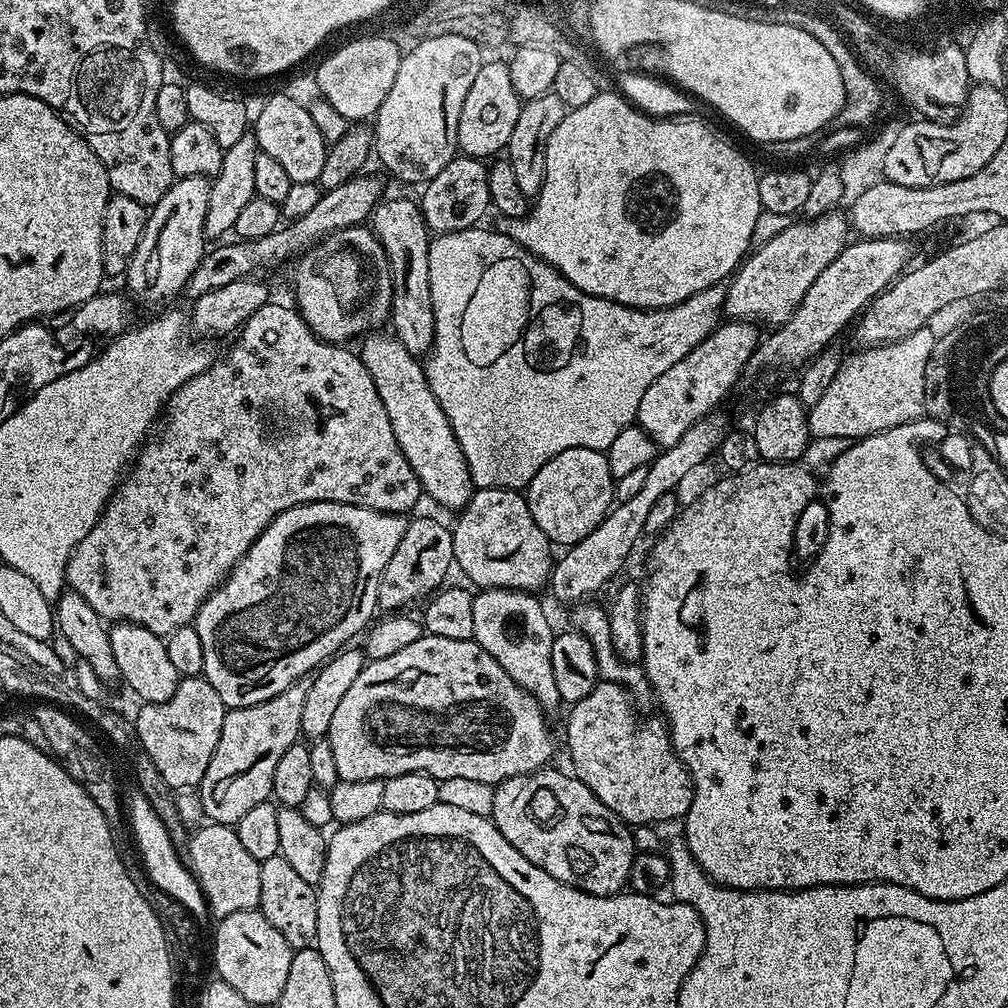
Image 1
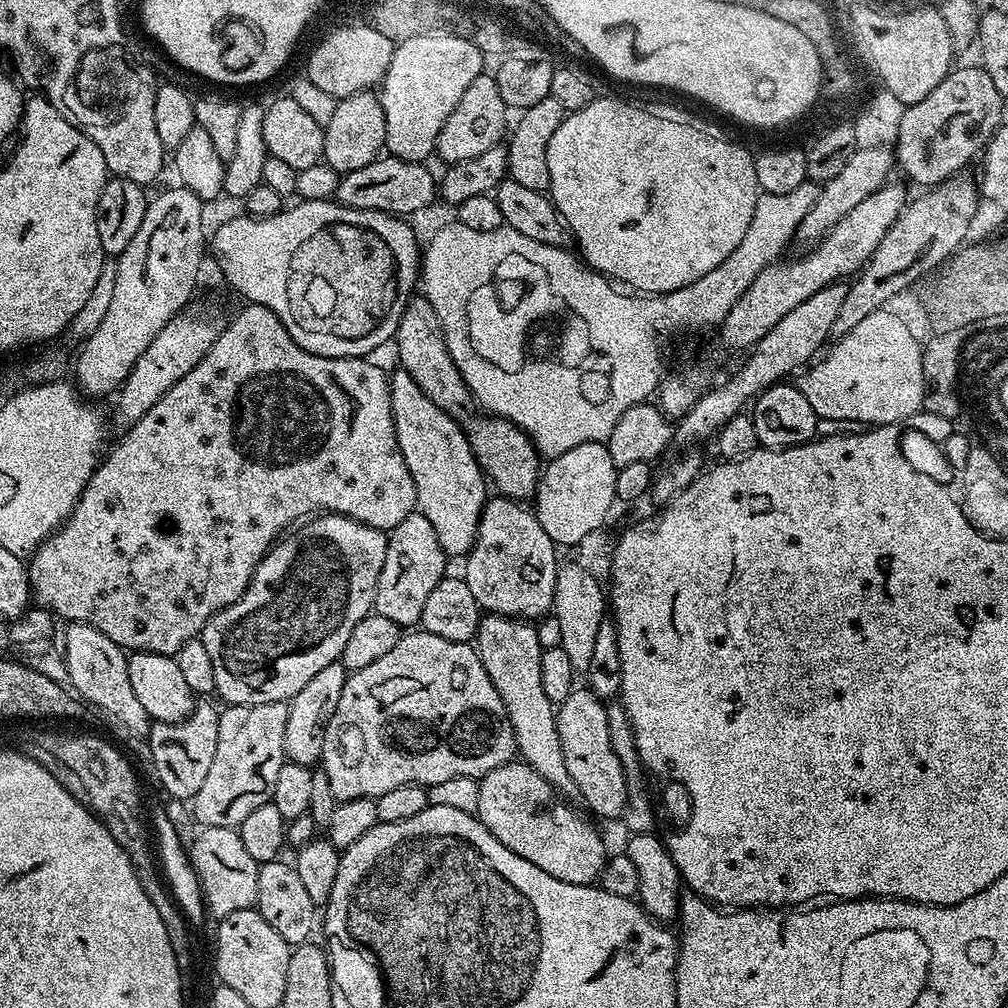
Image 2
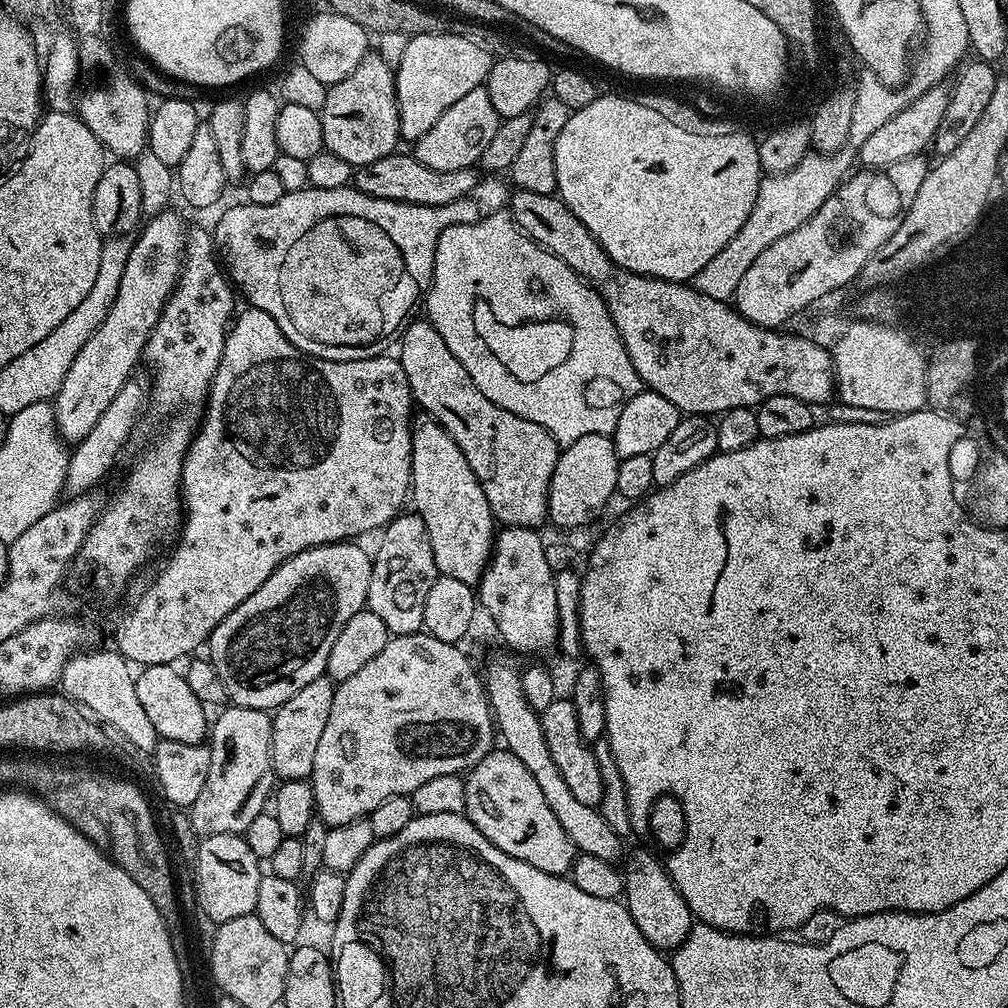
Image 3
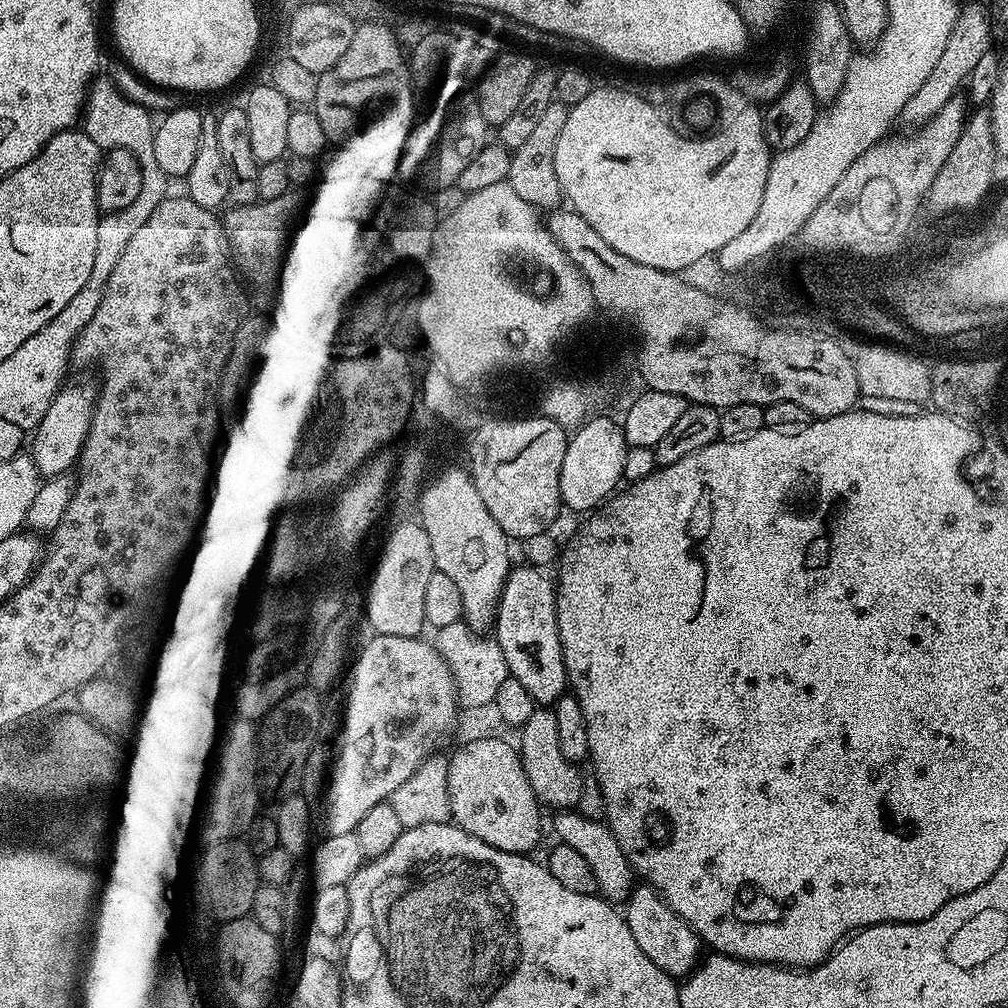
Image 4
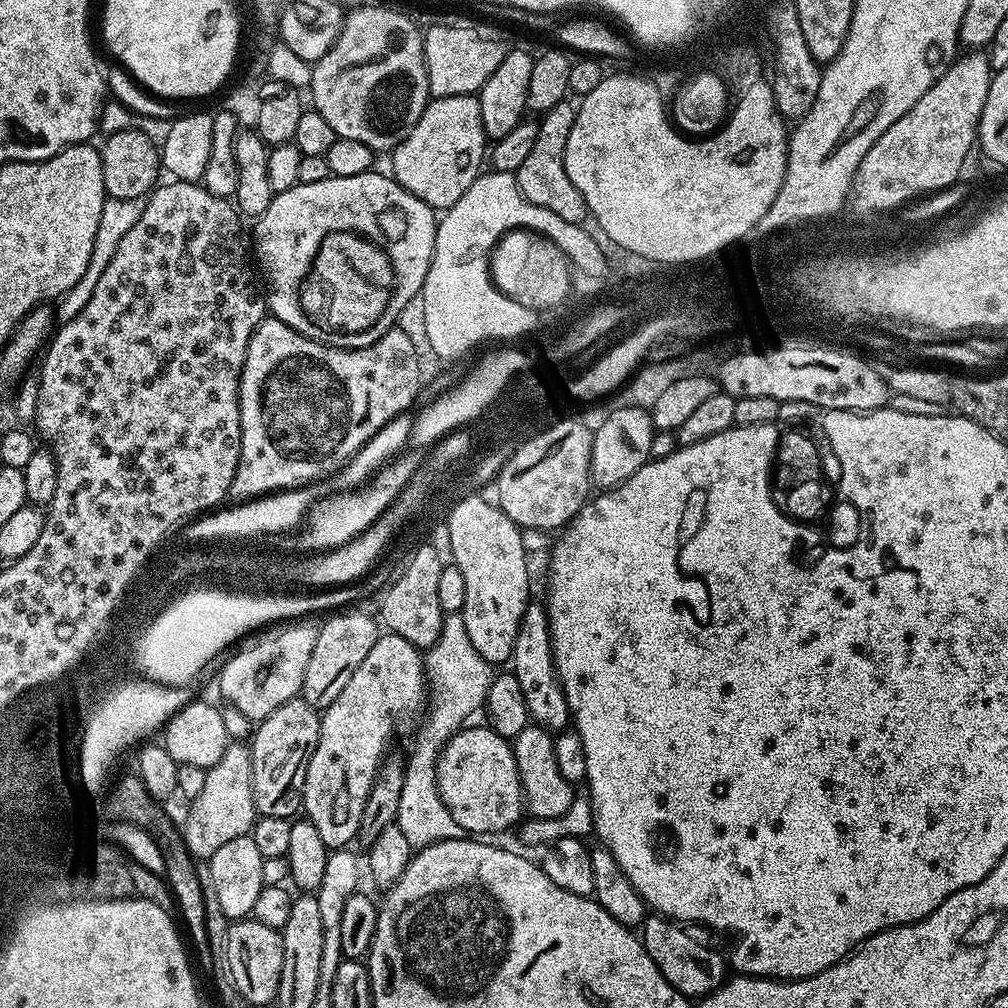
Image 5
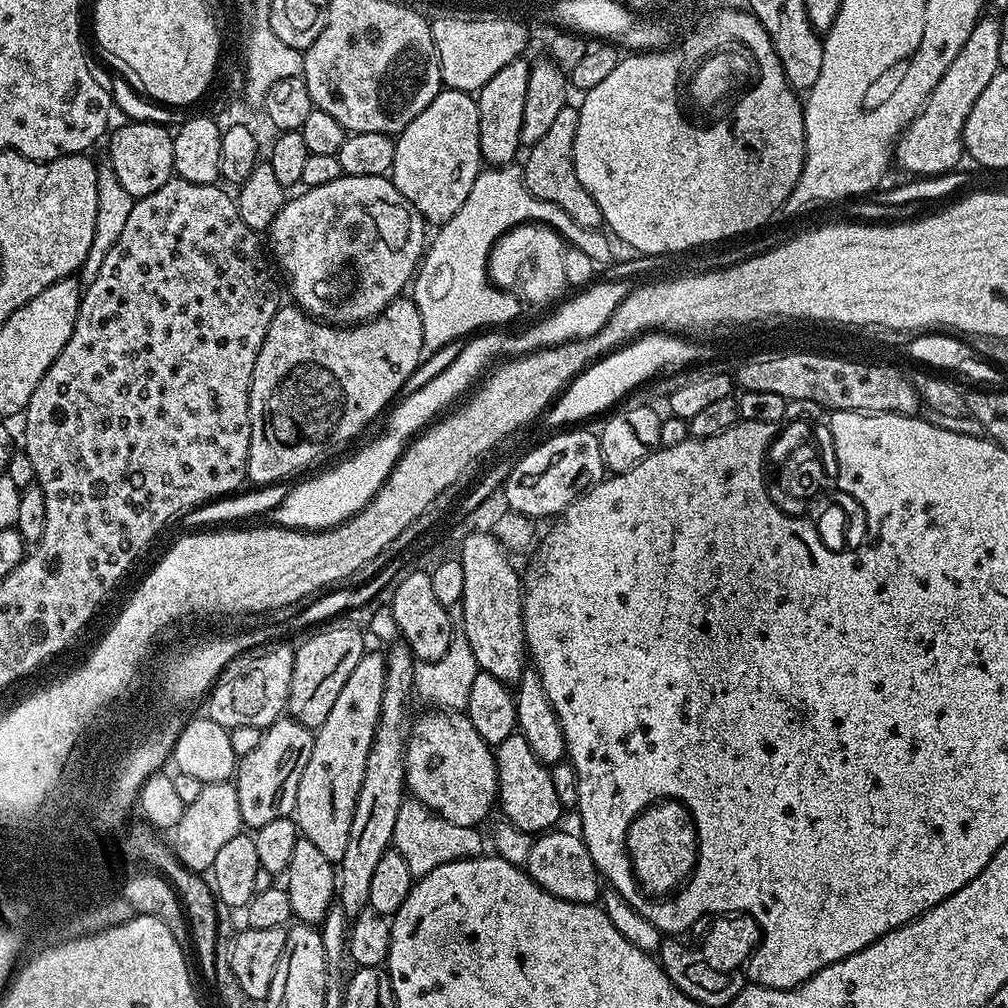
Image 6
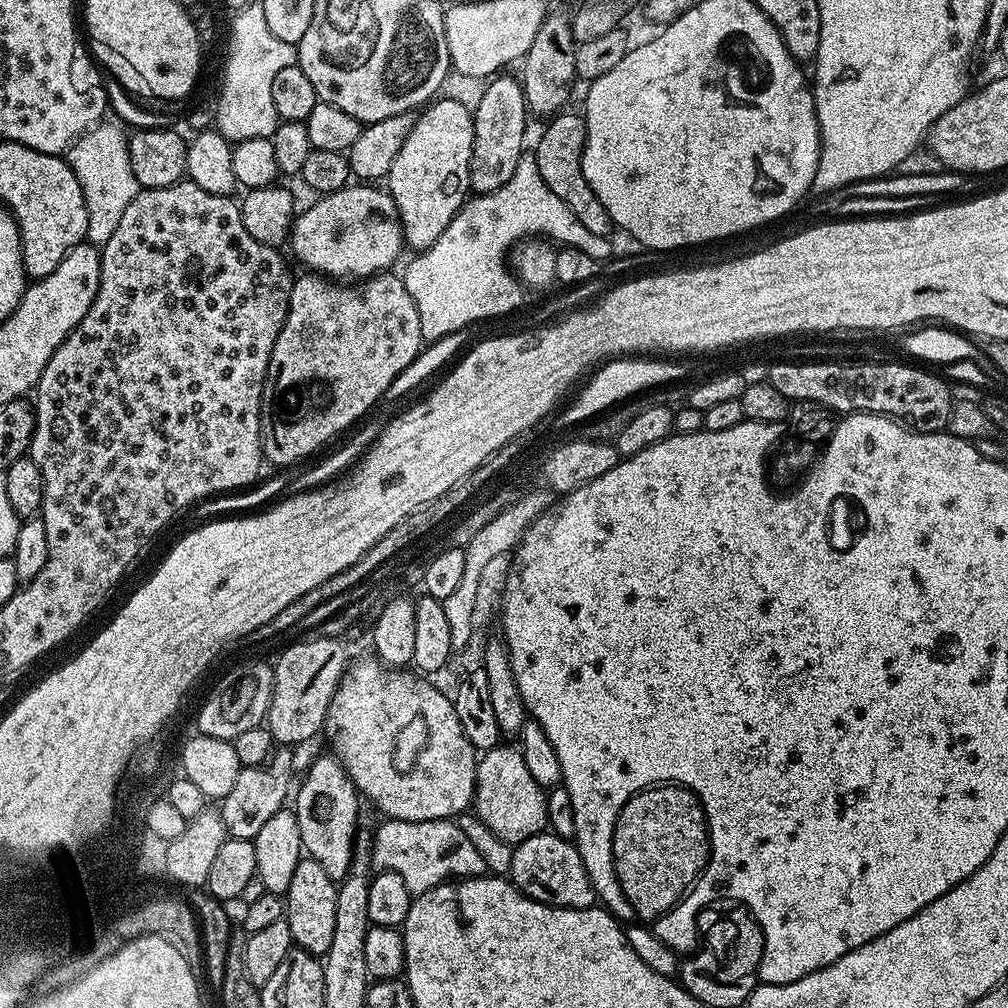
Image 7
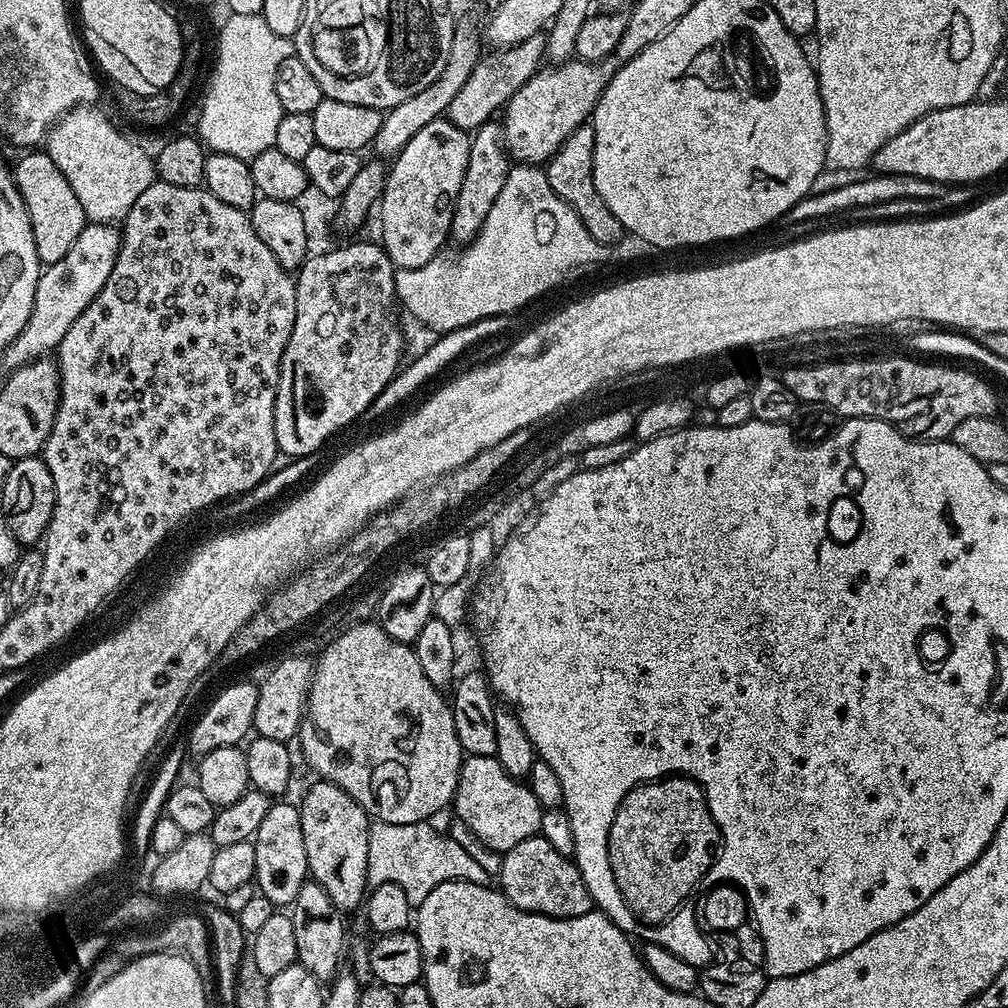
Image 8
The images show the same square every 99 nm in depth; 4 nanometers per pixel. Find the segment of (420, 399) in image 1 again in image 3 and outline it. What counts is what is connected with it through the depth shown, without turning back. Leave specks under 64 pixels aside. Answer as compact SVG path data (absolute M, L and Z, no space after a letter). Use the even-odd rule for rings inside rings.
M417 419L412 426L410 500L416 503L415 515L422 518L426 534L430 534L437 573L476 586L494 551L494 517L474 470L470 470L470 462L458 450L458 442L437 420L423 419Z

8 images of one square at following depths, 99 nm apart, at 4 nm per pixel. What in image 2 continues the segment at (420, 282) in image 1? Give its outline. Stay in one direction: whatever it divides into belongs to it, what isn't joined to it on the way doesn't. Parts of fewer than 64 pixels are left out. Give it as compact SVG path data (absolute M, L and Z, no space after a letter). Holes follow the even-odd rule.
M422 294L413 295L406 310L402 310L402 318L398 322L398 330L394 337L395 344L402 371L410 374L410 378L414 378L418 386L422 386L426 398L430 398L434 406L446 410L446 414L450 414L450 418L454 418L464 429L474 458L490 481L491 487L493 484L496 487L495 491L508 499L523 501L526 497L535 497L536 484L540 481L542 471L540 453L516 425L478 410L472 391L466 386L458 366L454 366L454 358L450 358L446 334L442 330L438 313Z

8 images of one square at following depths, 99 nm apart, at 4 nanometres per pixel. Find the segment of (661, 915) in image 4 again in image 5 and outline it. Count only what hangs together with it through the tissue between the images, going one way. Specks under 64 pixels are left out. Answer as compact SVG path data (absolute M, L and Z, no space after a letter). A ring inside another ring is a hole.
M649 914L645 916L644 923L639 929L638 935L644 945L646 954L650 954L650 958L654 962L654 966L658 966L658 970L666 978L666 982L670 982L670 986L677 988L683 996L689 998L703 998L716 991L721 984L725 983L724 964L726 968L726 960L719 956L716 952L711 952L704 944L699 944L696 940L691 940L686 933L683 932L681 925L675 920L668 919L667 916L659 914Z

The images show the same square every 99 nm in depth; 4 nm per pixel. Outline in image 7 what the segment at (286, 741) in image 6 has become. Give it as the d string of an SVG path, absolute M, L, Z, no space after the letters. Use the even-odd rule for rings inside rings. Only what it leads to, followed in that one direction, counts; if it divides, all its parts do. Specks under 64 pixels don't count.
M276 750L262 764L253 768L241 767L230 794L219 801L218 811L233 840L255 840L258 830L273 814L278 814L289 803L292 784L292 756L288 750ZM292 784L292 785L291 785ZM288 787L289 792L288 792Z

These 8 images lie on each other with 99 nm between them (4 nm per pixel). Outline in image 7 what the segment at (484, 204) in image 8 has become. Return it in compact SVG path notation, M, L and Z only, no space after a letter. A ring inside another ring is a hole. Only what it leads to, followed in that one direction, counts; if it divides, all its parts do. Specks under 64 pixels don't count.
M500 74L483 85L484 93L472 108L474 122L474 146L468 163L468 186L473 193L493 192L498 186L506 186L518 170L518 162L526 151L524 131L528 128L530 113L524 100L524 87L514 75Z

